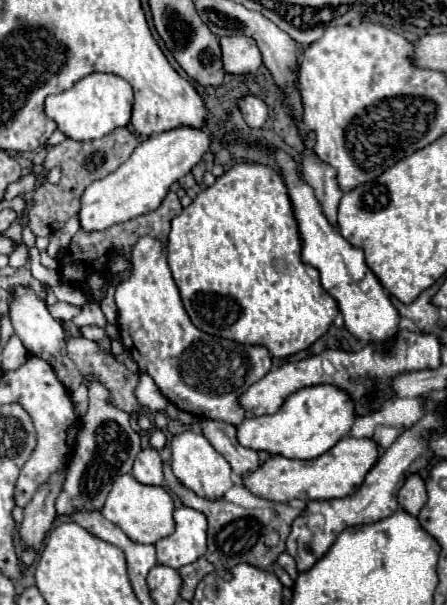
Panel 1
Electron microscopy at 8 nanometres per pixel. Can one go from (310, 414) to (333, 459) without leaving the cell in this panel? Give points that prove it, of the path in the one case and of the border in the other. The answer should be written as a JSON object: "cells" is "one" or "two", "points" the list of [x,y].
{"cells":"two","points":[[271,455],[280,455],[298,460],[313,460],[328,452],[344,436],[349,435]]}

